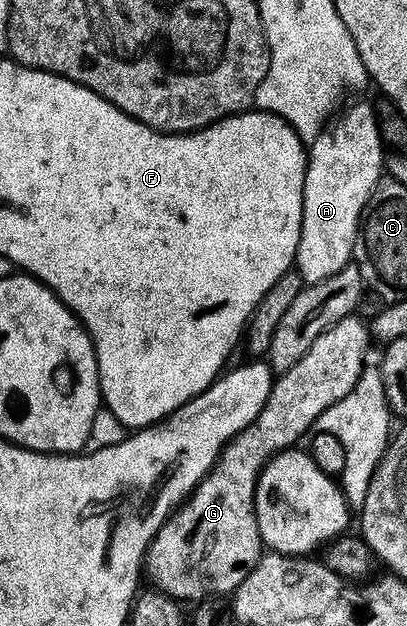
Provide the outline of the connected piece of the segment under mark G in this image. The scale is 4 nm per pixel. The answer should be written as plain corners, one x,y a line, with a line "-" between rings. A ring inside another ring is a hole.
351,316
339,320
338,323
332,324
326,331
320,333
320,336
313,341
311,348
308,352
304,353
304,356
297,360
296,364
293,364
292,368
284,371
284,373
275,377
272,388
268,392
268,400
266,401
266,407
260,412
260,416
256,416
256,420
252,420
252,424
248,424
245,428
239,432
235,438
227,444
222,450
222,454
216,460
213,470
210,470
204,476
204,480
194,489
193,494
178,507
177,510
171,514
170,519
160,528
160,532
156,532
156,536
150,541
150,546
146,550
146,561
144,563
144,574
148,579
151,578
153,589
161,590
172,599
183,600
182,598
194,598
193,600
210,600
215,596
222,596
218,594
226,594
226,596
233,595
234,589
238,587
244,580
244,576
248,576
248,572
253,566
258,563
259,558
264,553
264,547
262,544
262,537
260,536
260,528
256,524
256,508
254,507
254,497
256,496
256,484
258,483
258,477
264,467
271,462
272,459
279,454
281,450
289,450
297,447
298,442
302,437
305,439
307,435
314,429
314,422
322,413
337,401
343,400
344,396
348,396
353,390
353,386
360,380
362,369
367,365
368,359
366,359
366,353
370,350
370,342
372,343
371,327
365,322
362,323
358,316

